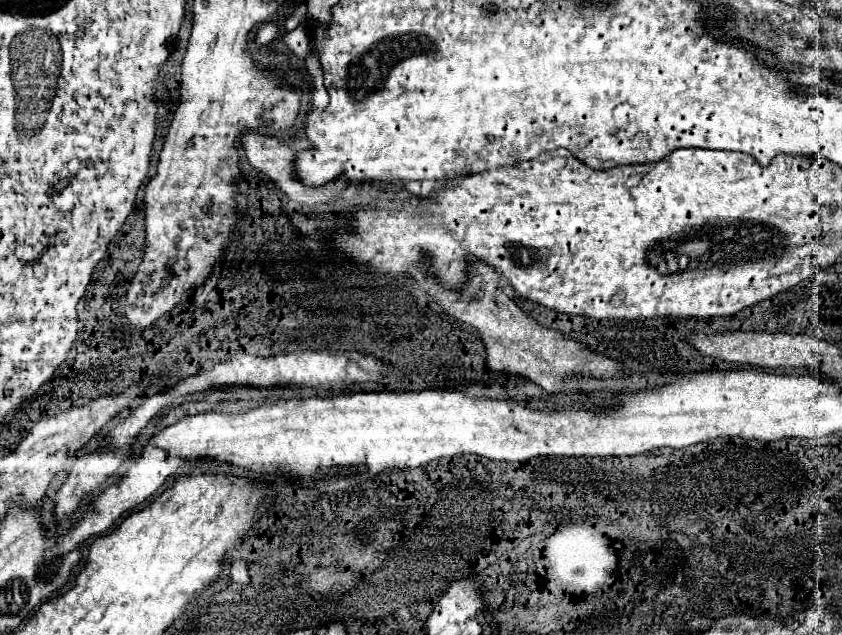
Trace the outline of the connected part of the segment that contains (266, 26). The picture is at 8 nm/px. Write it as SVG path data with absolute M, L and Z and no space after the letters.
M263 23L258 27L254 43L256 45L266 45L273 40L281 38L281 33L272 23Z

